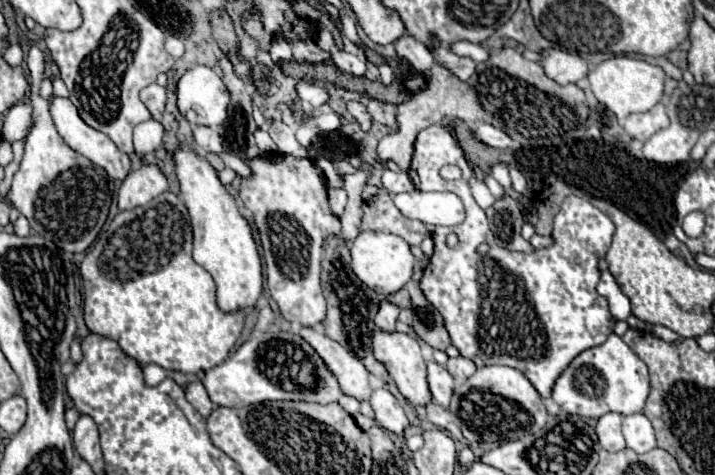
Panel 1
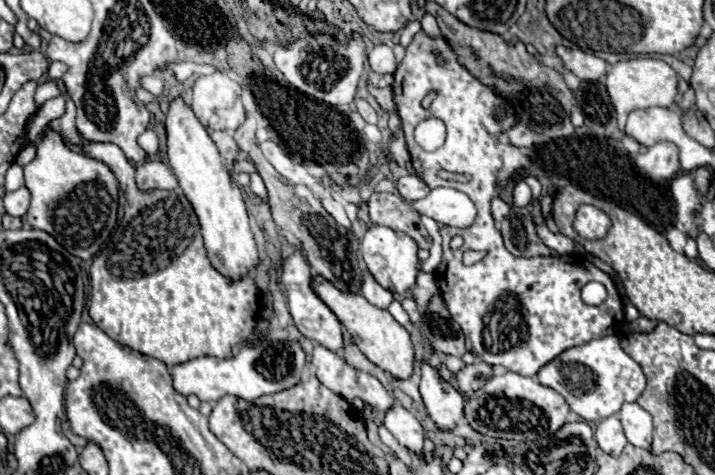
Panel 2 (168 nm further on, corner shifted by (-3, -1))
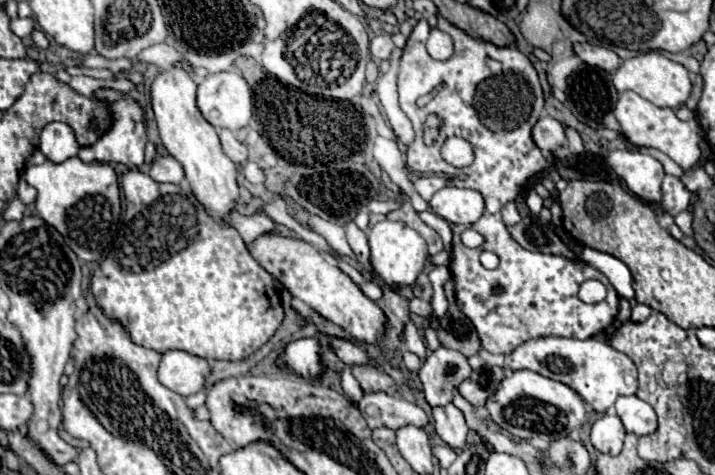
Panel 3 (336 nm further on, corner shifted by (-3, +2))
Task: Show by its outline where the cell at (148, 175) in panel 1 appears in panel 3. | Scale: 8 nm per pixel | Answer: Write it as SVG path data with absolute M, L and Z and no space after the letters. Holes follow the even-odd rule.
M158 156L158 158L154 158L148 174L156 182L180 184L184 180L184 170L172 156Z

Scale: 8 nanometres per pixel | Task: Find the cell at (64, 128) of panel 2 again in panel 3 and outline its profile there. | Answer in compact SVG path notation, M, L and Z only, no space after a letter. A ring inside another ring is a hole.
M64 122L46 124L44 130L40 132L38 148L52 162L64 162L66 158L72 158L80 152L80 144L76 144L72 128L68 128L68 124Z

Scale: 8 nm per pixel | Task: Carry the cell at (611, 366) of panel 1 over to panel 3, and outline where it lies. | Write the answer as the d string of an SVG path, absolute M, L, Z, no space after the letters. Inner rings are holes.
M538 338L528 340L526 344L518 346L512 354L506 356L506 364L512 370L532 370L546 378L564 382L570 386L578 396L594 410L594 412L606 412L614 406L618 396L630 396L638 390L638 374L634 362L614 350L608 340L600 338L588 338L588 340L576 340L576 338Z

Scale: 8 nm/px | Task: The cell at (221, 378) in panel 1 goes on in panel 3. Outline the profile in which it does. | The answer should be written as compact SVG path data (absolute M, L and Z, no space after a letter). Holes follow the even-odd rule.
M170 350L162 354L158 378L172 392L178 392L180 396L190 396L204 390L204 382L210 372L212 366L208 360L182 350Z

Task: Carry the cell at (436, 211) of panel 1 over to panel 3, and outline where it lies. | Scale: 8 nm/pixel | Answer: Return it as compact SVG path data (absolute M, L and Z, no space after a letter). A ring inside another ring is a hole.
M446 186L432 196L430 208L452 224L474 224L484 212L484 198L476 190Z

